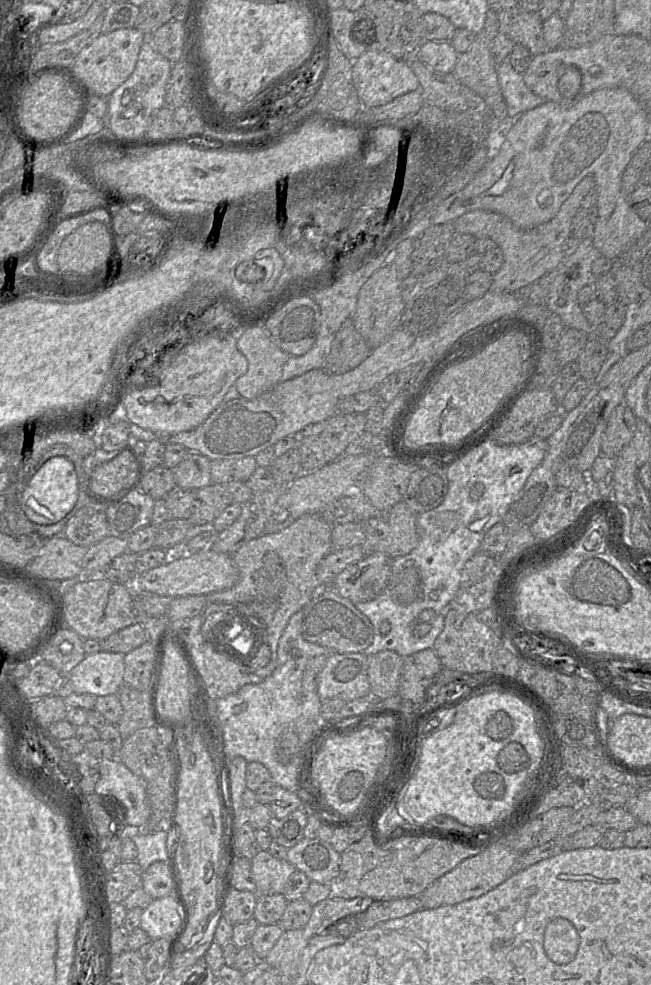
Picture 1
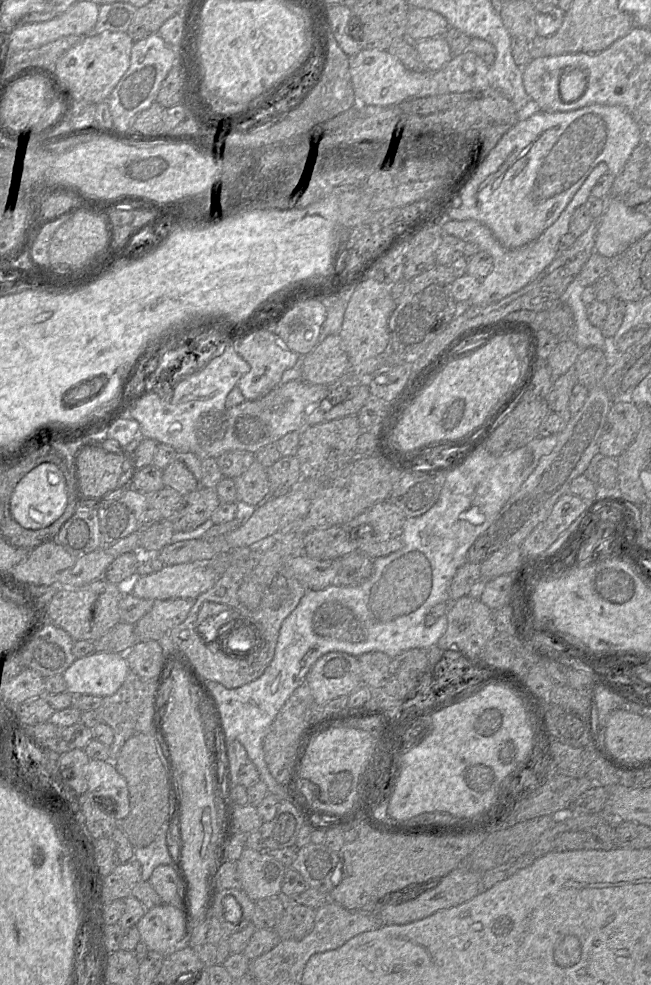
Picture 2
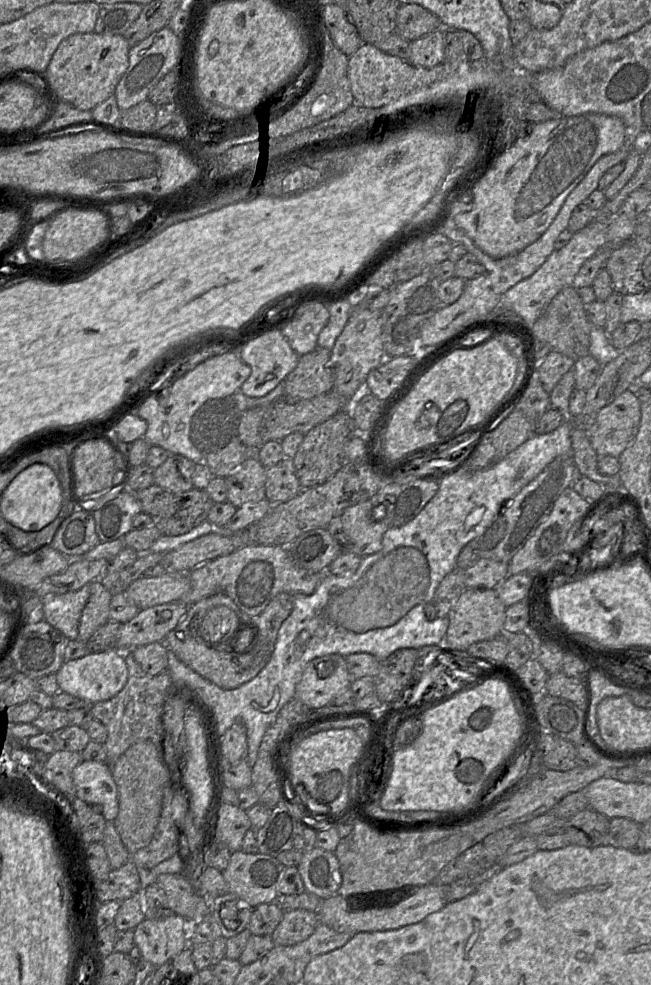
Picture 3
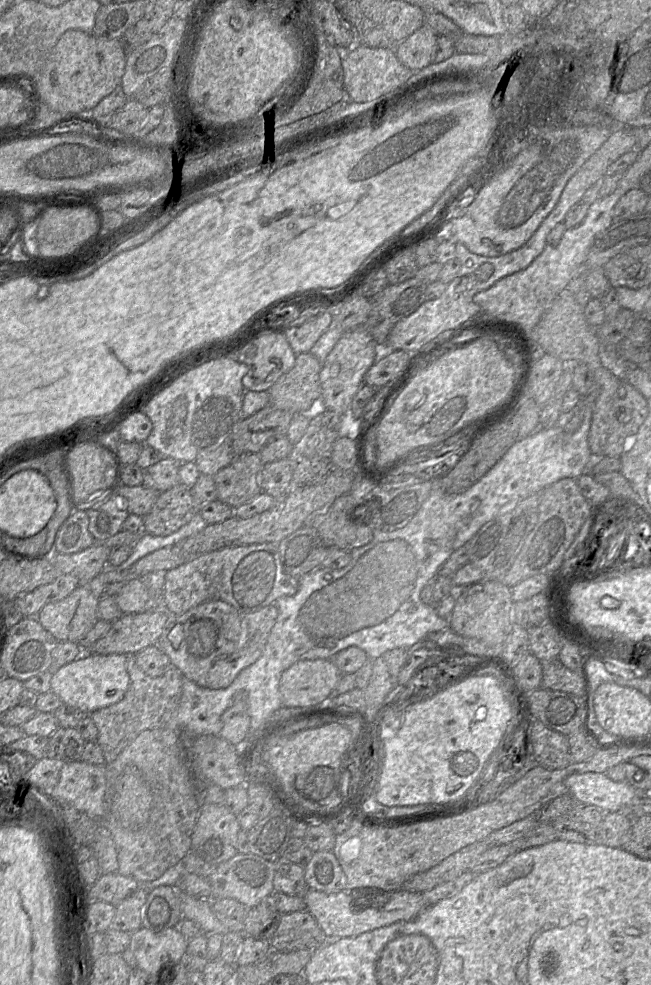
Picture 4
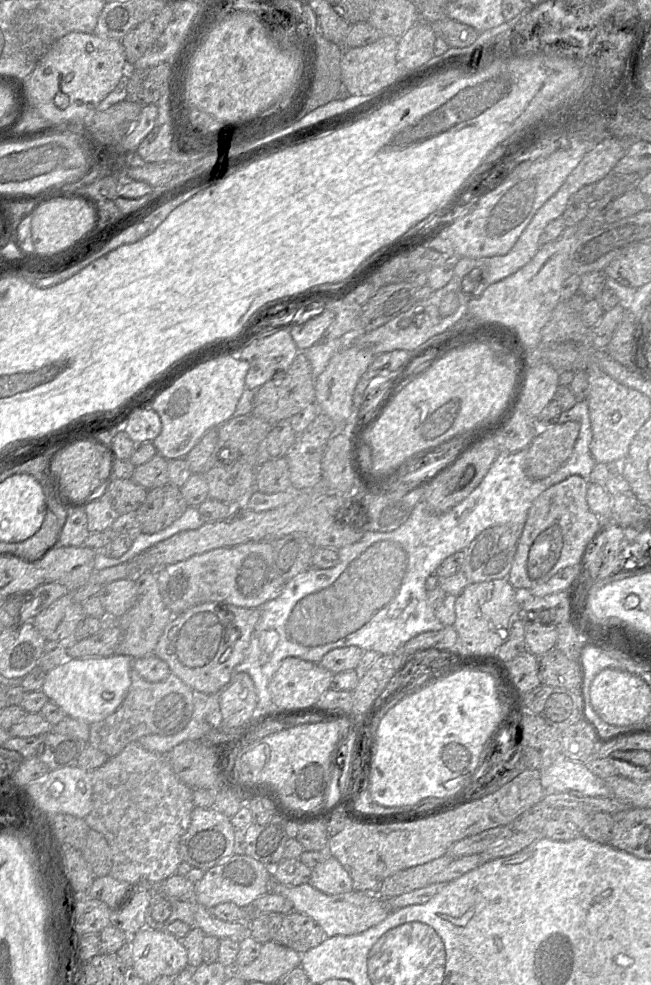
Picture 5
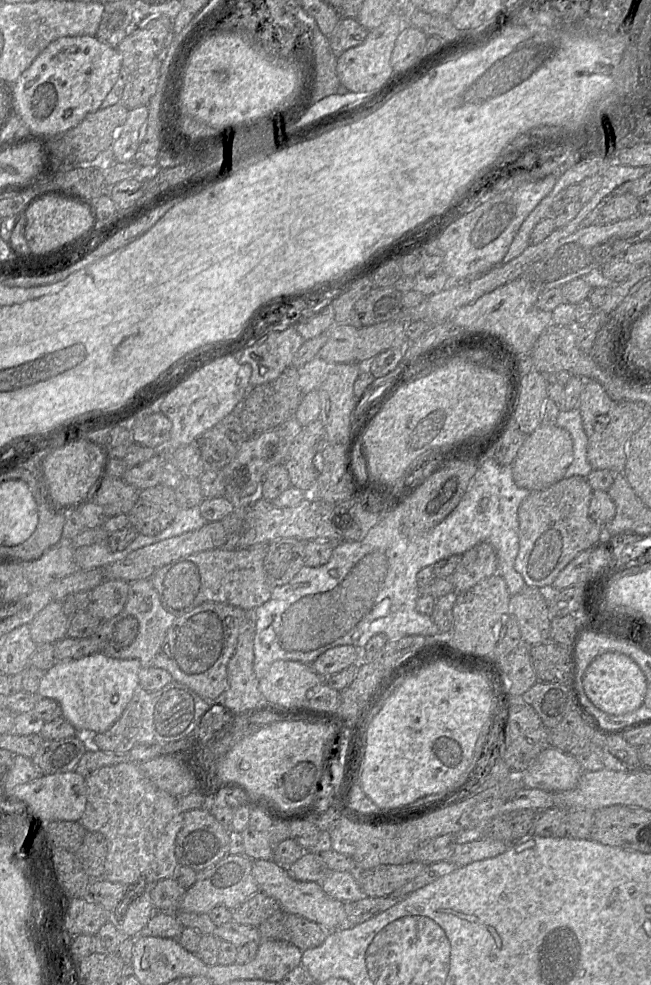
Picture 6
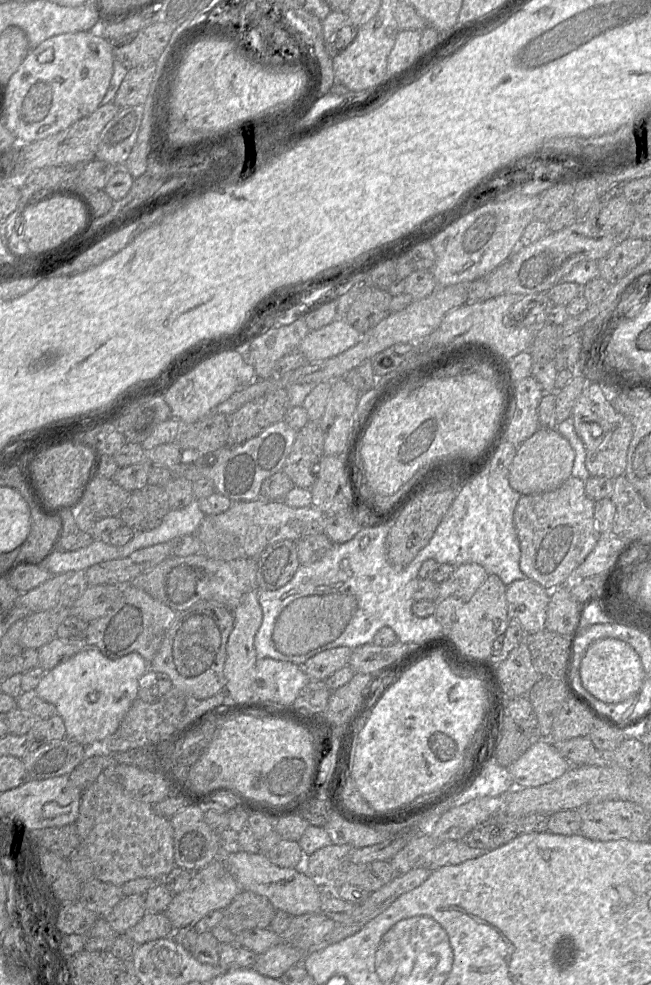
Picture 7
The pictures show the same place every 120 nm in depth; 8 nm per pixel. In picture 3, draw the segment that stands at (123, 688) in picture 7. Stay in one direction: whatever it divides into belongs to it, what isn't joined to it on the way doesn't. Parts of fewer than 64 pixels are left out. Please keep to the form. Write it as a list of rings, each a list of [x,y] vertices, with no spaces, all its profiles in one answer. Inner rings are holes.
[[[107,649],[100,652],[90,652],[86,656],[65,661],[56,673],[59,691],[95,704],[115,697],[126,685],[128,670],[124,660],[124,652],[117,649]]]

